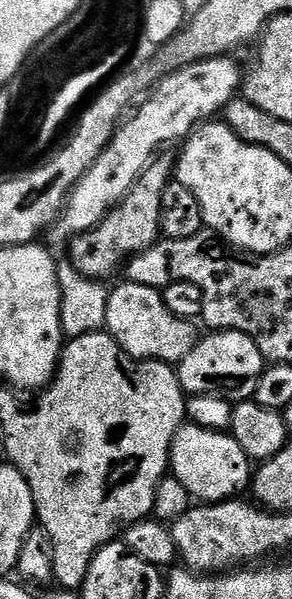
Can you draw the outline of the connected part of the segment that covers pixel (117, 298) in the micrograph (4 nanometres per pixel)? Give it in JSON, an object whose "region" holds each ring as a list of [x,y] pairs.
{"region":[[[122,281],[117,288],[114,286],[110,290],[105,327],[114,341],[127,352],[129,358],[154,359],[156,363],[168,363],[170,365],[176,365],[183,357],[187,357],[187,353],[191,353],[191,349],[199,338],[198,332],[193,332],[194,324],[190,320],[175,317],[175,313],[171,313],[171,309],[167,309],[158,288],[128,281]]]}

